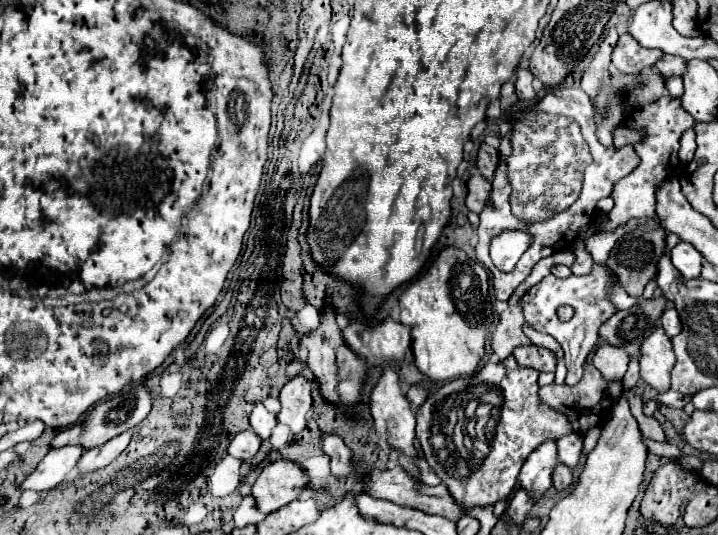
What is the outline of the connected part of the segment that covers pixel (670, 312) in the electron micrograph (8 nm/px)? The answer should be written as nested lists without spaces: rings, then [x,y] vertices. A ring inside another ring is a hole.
[[[668,306],[662,312],[660,322],[662,322],[662,328],[664,328],[664,332],[666,332],[668,338],[674,338],[680,332],[680,318],[678,318],[678,314],[676,314],[676,310],[672,306]]]

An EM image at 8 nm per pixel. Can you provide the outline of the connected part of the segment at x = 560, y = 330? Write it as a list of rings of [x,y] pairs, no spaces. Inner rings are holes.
[[[594,264],[592,272],[586,274],[586,276],[574,276],[572,274],[566,280],[560,280],[560,278],[548,274],[546,278],[542,278],[536,286],[532,286],[522,296],[522,308],[524,308],[526,322],[534,330],[546,332],[562,344],[564,362],[566,362],[566,368],[568,368],[566,384],[576,384],[582,378],[582,366],[584,366],[588,354],[592,352],[592,348],[596,348],[600,344],[600,334],[598,334],[600,326],[616,314],[616,308],[608,298],[612,276],[614,276],[614,272],[604,264]],[[560,304],[570,304],[576,310],[574,318],[566,324],[562,324],[556,316],[556,308]]]

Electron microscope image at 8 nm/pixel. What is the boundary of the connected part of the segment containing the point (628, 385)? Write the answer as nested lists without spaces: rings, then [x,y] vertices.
[[[631,352],[630,355],[630,363],[628,365],[628,370],[622,379],[623,386],[625,389],[631,389],[634,387],[640,378],[639,373],[639,363],[636,361],[636,359],[633,356],[633,353]]]

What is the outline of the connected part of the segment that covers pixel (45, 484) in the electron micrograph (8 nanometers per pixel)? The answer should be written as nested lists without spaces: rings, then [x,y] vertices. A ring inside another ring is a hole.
[[[64,446],[60,450],[50,450],[38,464],[38,468],[20,484],[20,490],[52,490],[76,468],[82,452],[84,450],[80,450],[80,446]]]

